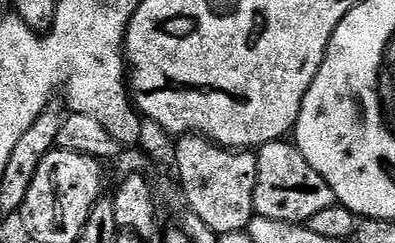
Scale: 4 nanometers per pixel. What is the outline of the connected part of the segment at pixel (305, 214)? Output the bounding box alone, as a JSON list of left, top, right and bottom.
[254,139,336,225]

